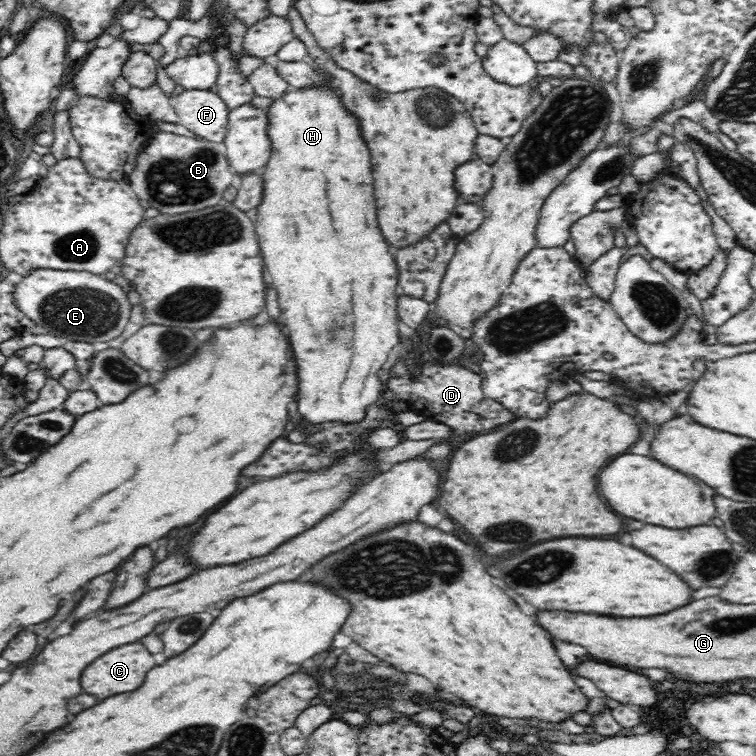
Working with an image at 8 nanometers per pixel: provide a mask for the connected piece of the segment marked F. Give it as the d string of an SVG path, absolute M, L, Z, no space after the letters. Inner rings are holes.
M184 90L171 102L179 123L203 141L222 143L230 107L213 90Z

